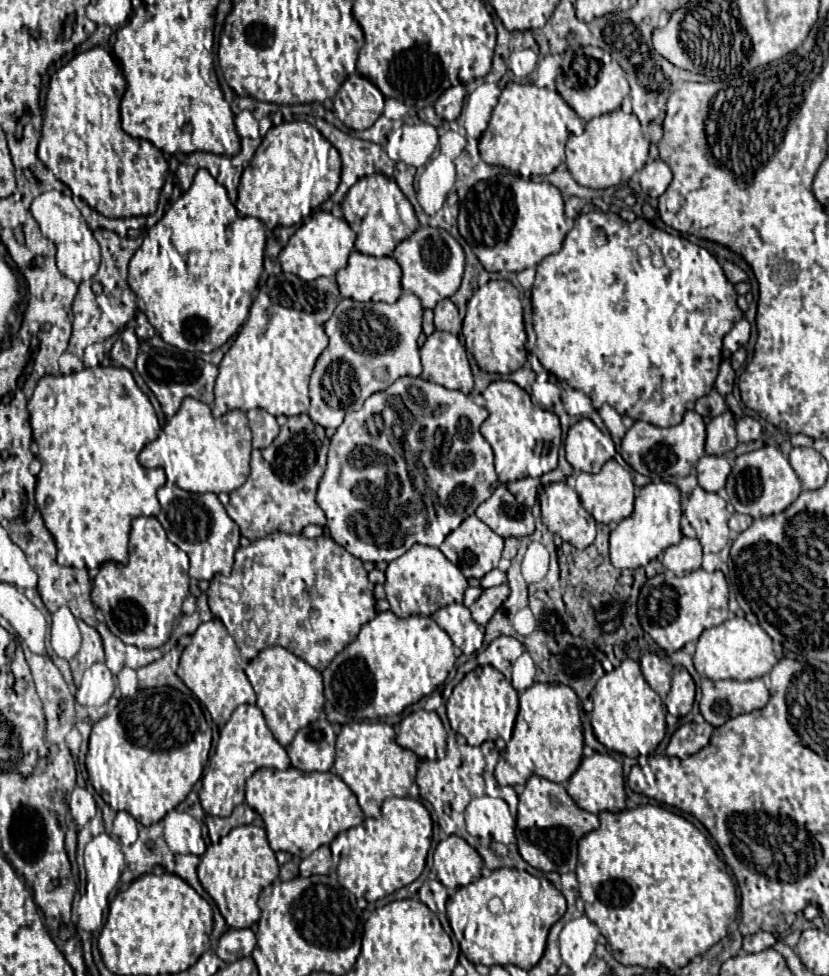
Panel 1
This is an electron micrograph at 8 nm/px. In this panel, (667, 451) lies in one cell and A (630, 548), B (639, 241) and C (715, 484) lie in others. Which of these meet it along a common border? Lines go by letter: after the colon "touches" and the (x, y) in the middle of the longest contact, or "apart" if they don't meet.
A: touches (660, 480)
B: touches (664, 426)
C: touches (699, 459)

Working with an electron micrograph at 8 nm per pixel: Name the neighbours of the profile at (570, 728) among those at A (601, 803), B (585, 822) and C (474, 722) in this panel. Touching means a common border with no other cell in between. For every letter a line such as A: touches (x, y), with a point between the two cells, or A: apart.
A: touches (574, 771)
B: touches (543, 777)
C: touches (515, 718)

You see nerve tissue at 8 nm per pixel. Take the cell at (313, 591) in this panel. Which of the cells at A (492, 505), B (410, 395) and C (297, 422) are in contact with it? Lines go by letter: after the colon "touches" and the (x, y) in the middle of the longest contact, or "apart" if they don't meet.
A: apart
B: touches (344, 547)
C: touches (274, 533)

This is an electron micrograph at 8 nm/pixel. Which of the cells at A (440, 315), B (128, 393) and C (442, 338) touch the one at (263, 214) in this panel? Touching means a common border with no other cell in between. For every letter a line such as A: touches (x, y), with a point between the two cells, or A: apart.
A: apart
B: apart
C: apart

